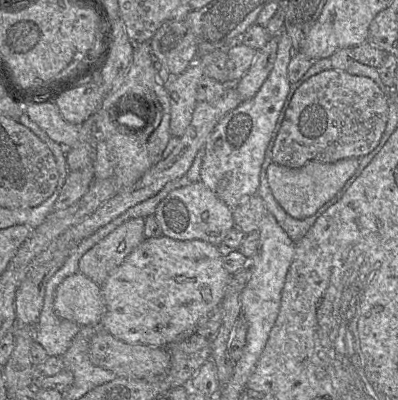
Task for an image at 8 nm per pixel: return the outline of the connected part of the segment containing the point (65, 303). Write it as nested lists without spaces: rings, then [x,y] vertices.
[[[80,272],[66,277],[56,289],[54,311],[81,327],[100,324],[105,314],[101,286]]]

